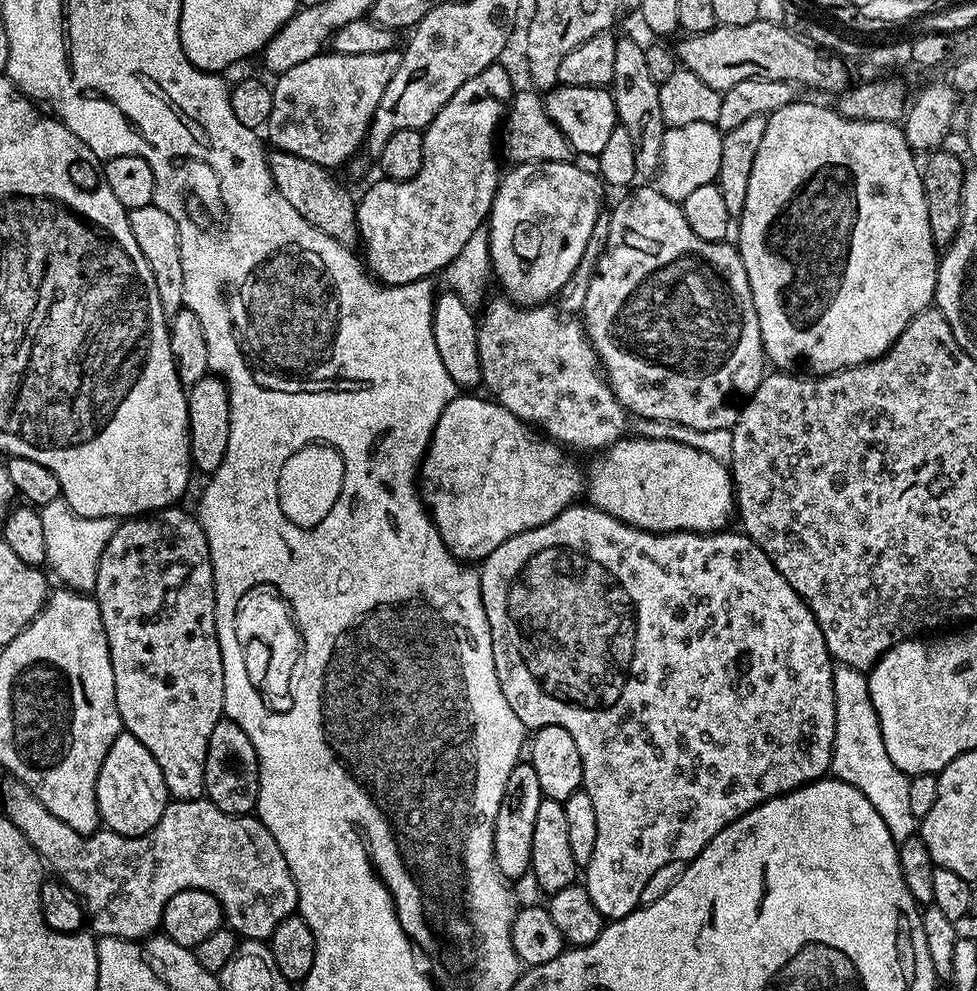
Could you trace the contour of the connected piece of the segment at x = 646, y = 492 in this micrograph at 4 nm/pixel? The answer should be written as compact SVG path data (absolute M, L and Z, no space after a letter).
M636 436L633 440L621 438L616 443L603 449L602 455L588 468L588 500L593 508L602 510L638 530L647 532L719 532L729 527L728 519L734 516L734 489L732 486L732 474L727 463L724 464L716 456L708 452L699 452L692 444L683 444L680 440L651 440L648 436Z

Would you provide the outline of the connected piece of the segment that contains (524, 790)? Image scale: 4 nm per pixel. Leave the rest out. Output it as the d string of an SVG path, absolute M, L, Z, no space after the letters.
M530 762L517 763L508 776L504 797L494 822L494 854L500 875L505 881L513 882L519 876L527 877L532 862L532 839L534 838L534 818L538 815L538 806L542 793L538 786L538 774Z

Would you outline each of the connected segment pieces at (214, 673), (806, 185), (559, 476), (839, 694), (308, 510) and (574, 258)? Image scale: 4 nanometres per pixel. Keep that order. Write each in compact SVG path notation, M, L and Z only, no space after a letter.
M180 506L162 508L158 512L134 516L117 523L114 538L110 538L110 542L106 542L106 550L102 550L94 599L102 614L102 626L106 630L108 653L114 670L114 694L123 731L138 738L138 742L142 742L142 746L154 754L154 762L158 762L162 770L162 778L172 800L199 800L204 796L204 767L210 734L224 716L224 667L215 628L215 582L210 546L199 519L182 509Z
M797 98L791 104L768 113L767 117L766 134L762 134L758 154L754 154L750 182L746 185L746 204L738 218L737 236L734 236L734 243L740 249L742 266L746 268L754 310L758 314L758 330L764 343L767 363L780 370L803 370L817 377L877 360L890 350L908 323L933 303L936 295L938 249L930 234L930 214L926 214L926 194L917 153L908 144L899 123L858 122L842 118L835 107L811 104L803 98Z
M457 394L439 412L440 417L434 426L432 440L428 443L428 451L424 453L423 461L418 469L418 491L432 518L432 525L438 530L438 534L444 545L450 550L450 554L461 562L483 562L487 556L494 554L494 550L498 550L498 546L502 546L502 542L558 518L558 514L562 514L567 508L571 508L577 503L576 495L584 488L584 476L580 473L579 466L568 457L571 455L561 445L551 438L545 438L535 427L525 424L523 420L510 414L510 410L506 410L495 400L485 398L483 395L481 395L482 397L476 395L480 394Z
M833 667L834 702L836 703L836 729L832 747L831 775L837 780L862 790L870 806L878 810L886 830L897 842L917 835L918 818L910 814L910 777L898 770L886 754L886 742L882 742L882 730L874 702L870 698L867 675L859 668Z
M310 444L304 452L294 452L282 466L278 478L278 502L282 506L282 514L295 528L312 528L322 522L330 510L334 510L344 477L344 463L335 448L326 444Z
M534 162L517 164L509 169L503 173L496 188L492 213L486 221L492 276L495 283L497 280L508 291L505 293L511 299L524 306L535 306L559 297L562 286L566 286L570 274L574 274L574 266L578 266L582 250L586 250L590 230L594 230L594 222L598 222L606 188L595 171L587 172L576 162Z

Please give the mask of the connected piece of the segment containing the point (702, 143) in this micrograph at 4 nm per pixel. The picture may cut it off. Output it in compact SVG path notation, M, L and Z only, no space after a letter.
M690 122L690 126L665 127L662 138L660 168L654 177L654 186L663 196L682 202L698 186L713 183L722 166L722 142L719 128L710 122Z

